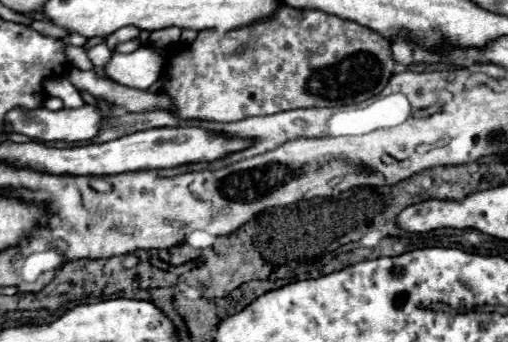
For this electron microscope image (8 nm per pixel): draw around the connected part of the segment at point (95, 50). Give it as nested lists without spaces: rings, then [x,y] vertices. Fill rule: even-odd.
[[[99,43],[99,45],[91,47],[91,49],[87,51],[87,55],[89,55],[91,63],[93,63],[93,71],[99,73],[99,77],[107,77],[105,65],[107,65],[107,61],[109,61],[111,55],[113,55],[113,51],[107,47],[107,43]]]

